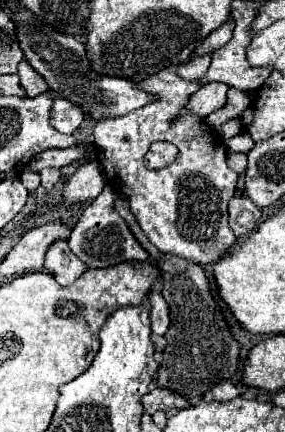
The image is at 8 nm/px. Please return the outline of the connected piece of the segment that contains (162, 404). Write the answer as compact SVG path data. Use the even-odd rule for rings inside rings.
M159 387L147 392L141 402L143 402L144 413L149 415L153 415L153 412L157 412L157 410L163 410L167 414L171 410L189 408L189 402L183 396L171 394L170 390Z

